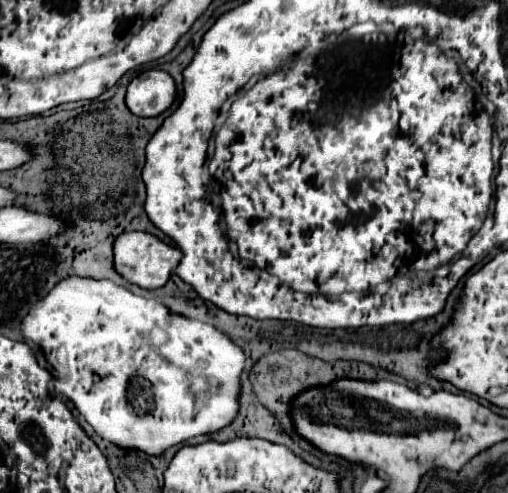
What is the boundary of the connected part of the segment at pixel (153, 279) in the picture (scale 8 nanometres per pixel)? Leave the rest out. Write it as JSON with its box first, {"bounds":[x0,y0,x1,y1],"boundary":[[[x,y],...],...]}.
{"bounds":[113,232,181,290],"boundary":[[[125,232],[121,236],[115,238],[113,242],[113,268],[119,276],[123,276],[127,282],[137,284],[139,288],[145,290],[155,290],[161,288],[167,280],[169,274],[173,272],[173,268],[177,266],[181,252],[165,242],[161,242],[159,238],[145,234],[145,232]]]}

